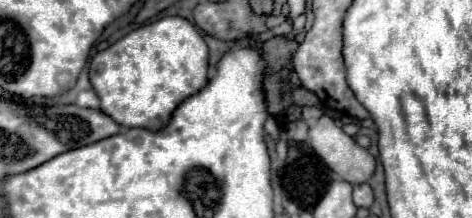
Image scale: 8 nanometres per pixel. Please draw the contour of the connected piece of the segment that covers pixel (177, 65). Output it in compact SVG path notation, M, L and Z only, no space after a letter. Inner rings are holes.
M165 16L151 24L139 26L131 34L117 40L113 46L109 46L103 52L97 52L89 66L89 80L99 96L99 110L113 118L117 124L125 128L147 128L147 130L159 130L163 128L171 112L189 96L197 94L207 86L207 68L209 68L209 52L203 36L197 32L197 28L179 16Z

